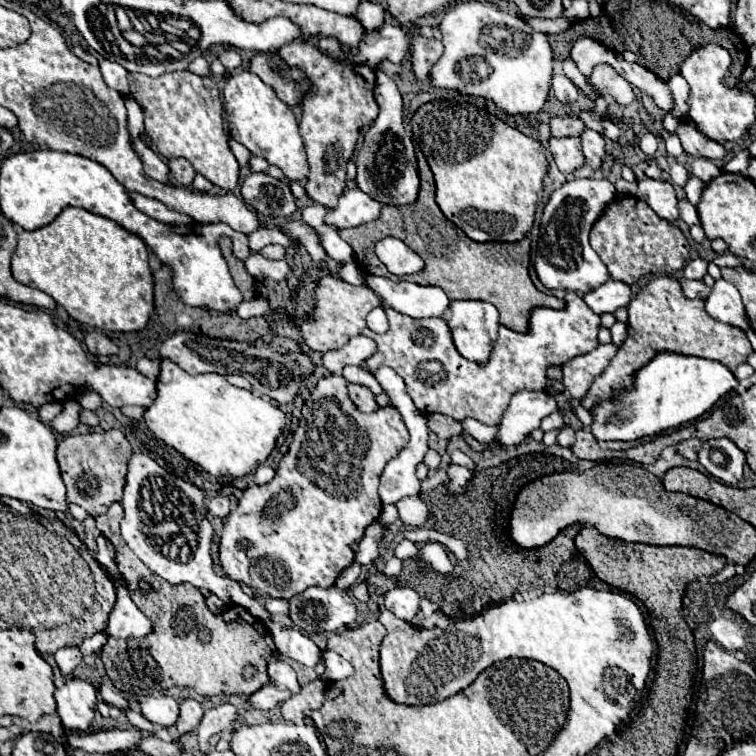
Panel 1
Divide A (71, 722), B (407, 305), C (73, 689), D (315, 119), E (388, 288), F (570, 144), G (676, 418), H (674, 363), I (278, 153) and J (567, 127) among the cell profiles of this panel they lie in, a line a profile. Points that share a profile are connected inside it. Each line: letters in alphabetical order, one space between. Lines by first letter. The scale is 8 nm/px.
A C
B E
D
F
G H
I
J

